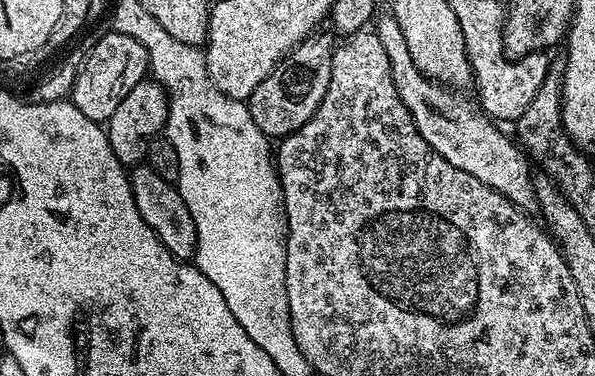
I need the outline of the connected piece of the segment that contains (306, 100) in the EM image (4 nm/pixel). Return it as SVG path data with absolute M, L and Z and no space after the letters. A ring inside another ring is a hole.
M315 29L300 40L250 95L248 106L252 121L256 121L256 129L263 131L271 140L281 141L296 133L296 129L304 126L316 113L320 101L324 101L324 93L328 93L336 39L329 30L322 30Z

